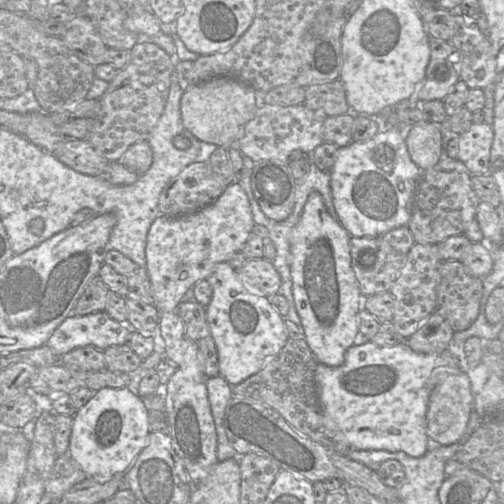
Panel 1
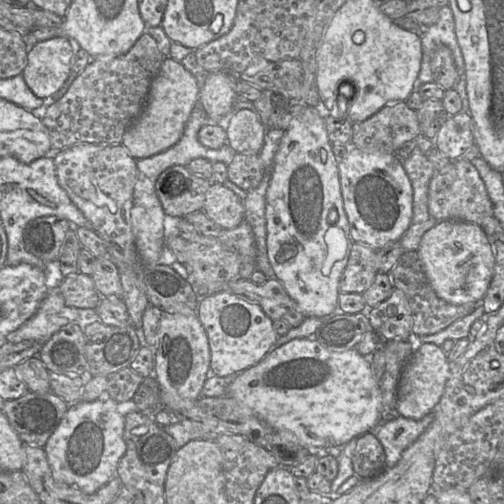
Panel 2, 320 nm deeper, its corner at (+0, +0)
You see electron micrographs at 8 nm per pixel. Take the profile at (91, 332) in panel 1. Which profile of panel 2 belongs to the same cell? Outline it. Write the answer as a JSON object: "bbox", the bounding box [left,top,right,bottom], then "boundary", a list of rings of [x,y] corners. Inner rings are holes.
{"bbox":[6,286,78,343],"boundary":[[[59,286],[48,287],[36,313],[8,334],[6,341],[18,343],[23,340],[35,340],[44,343],[64,326],[70,323],[78,324],[78,319],[78,308],[65,303]]]}

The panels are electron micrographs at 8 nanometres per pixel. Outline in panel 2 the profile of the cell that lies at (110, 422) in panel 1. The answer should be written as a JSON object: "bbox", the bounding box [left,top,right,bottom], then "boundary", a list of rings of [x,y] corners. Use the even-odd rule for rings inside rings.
{"bbox":[43,398,126,494],"boundary":[[[111,398],[69,404],[43,448],[55,478],[92,494],[117,477],[117,466],[126,452],[124,425],[125,417],[117,411],[117,402]]]}

